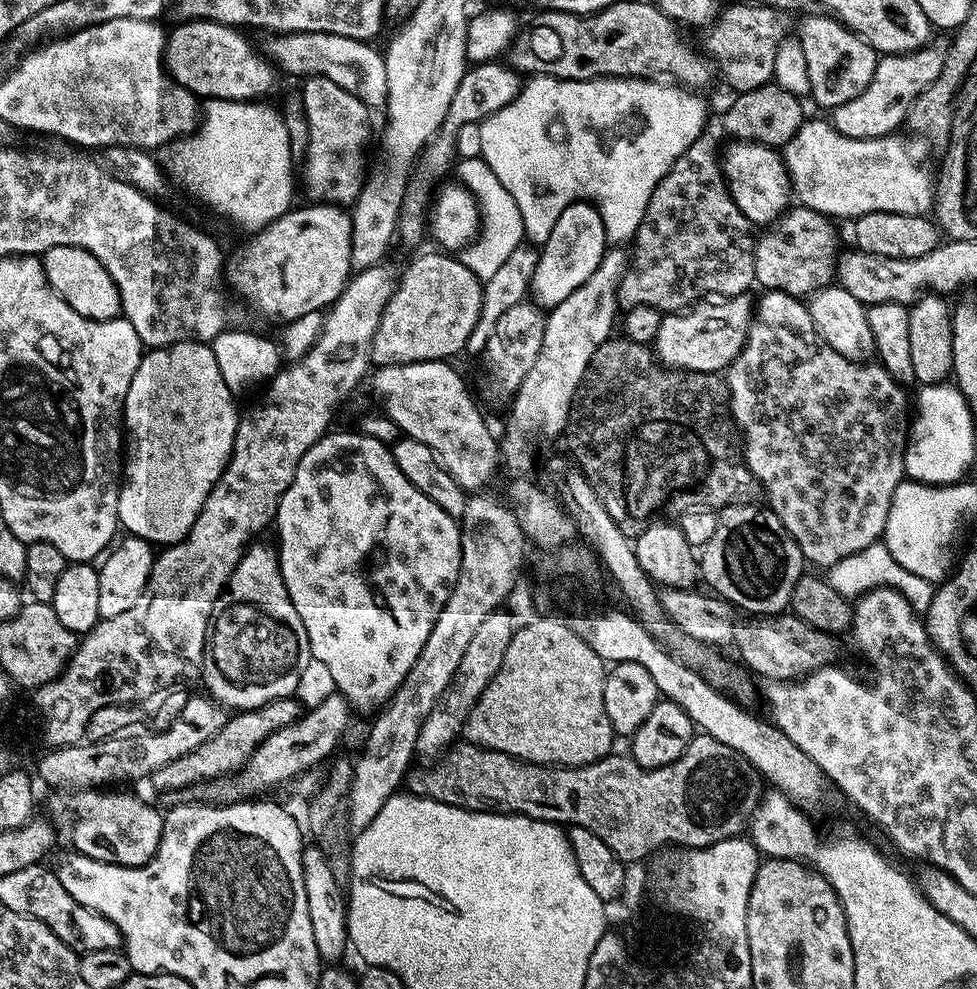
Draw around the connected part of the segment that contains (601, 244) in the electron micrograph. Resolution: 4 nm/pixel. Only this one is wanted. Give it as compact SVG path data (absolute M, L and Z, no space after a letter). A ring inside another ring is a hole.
M576 200L562 214L558 214L558 222L554 222L554 230L550 230L550 238L539 249L539 258L534 268L530 296L535 303L545 310L551 310L562 302L562 298L570 298L594 270L602 262L609 247L604 223L600 211L595 204L586 200Z

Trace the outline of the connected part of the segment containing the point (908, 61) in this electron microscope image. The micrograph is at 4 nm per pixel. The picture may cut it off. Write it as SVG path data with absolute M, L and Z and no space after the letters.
M929 42L913 52L903 52L900 56L881 55L876 62L874 78L870 78L870 86L858 94L858 98L850 98L842 106L831 109L830 123L843 136L850 138L878 138L897 131L896 128L905 123L910 106L938 78L942 70L945 49L939 48L936 42Z

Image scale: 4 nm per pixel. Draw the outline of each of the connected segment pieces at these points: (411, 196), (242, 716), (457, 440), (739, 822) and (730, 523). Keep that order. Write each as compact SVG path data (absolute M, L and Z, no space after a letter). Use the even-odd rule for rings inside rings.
M504 62L472 64L465 71L462 82L458 82L458 90L454 90L454 99L450 101L450 110L446 110L446 118L442 126L418 157L418 167L414 172L415 179L409 183L408 192L404 196L404 204L400 208L398 236L401 241L404 239L408 244L416 244L423 236L426 236L426 209L429 207L434 185L443 181L447 177L444 176L447 172L449 175L453 171L454 161L457 159L458 130L462 130L462 126L467 124L479 124L489 114L506 106L520 93L521 83L521 73ZM432 183L434 183L433 188Z
M296 698L272 700L269 704L257 708L237 711L229 715L222 730L218 730L214 738L202 742L198 750L190 750L190 754L182 754L182 758L174 758L174 762L166 762L162 770L154 770L150 783L160 792L180 792L183 788L194 787L195 784L204 786L230 776L243 766L262 742L266 742L266 738L270 738L270 734L282 730L284 726L290 726L295 720L299 720L301 715L302 707L300 708Z
M427 360L417 364L385 364L377 367L371 373L370 384L380 399L383 415L389 416L400 428L401 433L418 442L430 446L434 454L440 460L440 464L451 474L458 483L469 493L476 494L492 480L496 472L496 464L501 463L502 457L498 447L497 437L492 437L484 416L480 413L478 405L472 401L468 393L468 384L451 368L448 360Z
M703 734L693 735L682 755L666 766L643 768L631 755L616 755L609 754L581 768L562 768L554 764L531 764L498 750L457 742L443 756L424 766L428 768L413 767L406 777L406 788L411 795L425 796L434 802L446 802L471 812L507 812L509 816L528 816L532 820L585 828L598 834L626 866L646 859L655 848L663 849L664 843L705 848L719 840L739 836L760 802L762 780L752 763L738 750Z
M753 502L750 504L733 504L731 508L719 509L718 515L720 517L720 525L718 530L714 530L714 534L710 538L710 542L706 542L702 551L698 556L698 572L709 584L711 591L715 595L719 596L720 599L728 601L729 604L735 606L737 609L745 608L748 614L759 614L762 616L774 616L783 613L785 609L792 603L792 595L794 594L794 586L798 582L798 578L805 575L806 572L806 561L803 556L803 552L798 546L798 542L794 542L794 538L786 530L786 526L782 526L782 522L778 518L778 514L774 514L771 508L767 506L761 506L759 503Z

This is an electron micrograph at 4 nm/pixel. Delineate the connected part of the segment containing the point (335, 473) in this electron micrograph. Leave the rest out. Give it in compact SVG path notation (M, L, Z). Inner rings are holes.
M329 431L298 462L298 470L290 482L290 486L282 494L280 505L276 511L274 529L280 539L278 543L278 555L280 557L280 573L282 582L286 586L288 596L294 602L294 610L298 610L298 618L302 618L302 626L306 626L306 638L310 642L312 659L318 665L324 664L328 676L333 680L335 691L342 693L349 704L357 713L372 712L383 709L388 700L402 686L402 678L410 674L410 666L422 654L422 646L426 646L426 638L430 638L430 630L434 630L434 622L446 606L446 598L450 598L450 590L458 578L460 559L462 558L462 546L460 545L460 526L457 517L446 514L438 502L430 502L406 474L398 468L398 462L394 462L391 447L378 438L370 438L364 432Z

